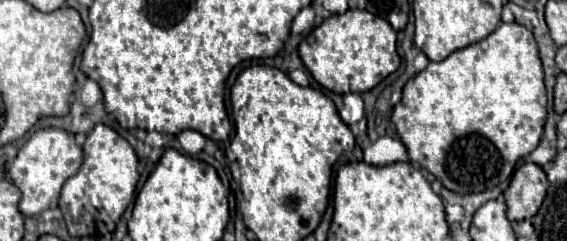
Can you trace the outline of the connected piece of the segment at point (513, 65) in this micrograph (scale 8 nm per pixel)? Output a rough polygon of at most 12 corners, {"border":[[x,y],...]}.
{"border":[[503,22],[431,62],[391,116],[459,194],[509,180],[547,96],[533,32]]}

